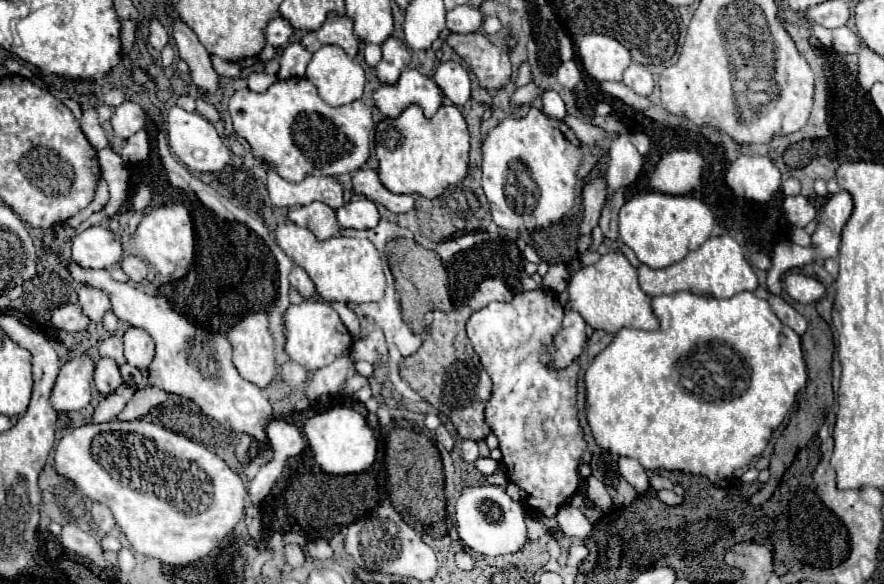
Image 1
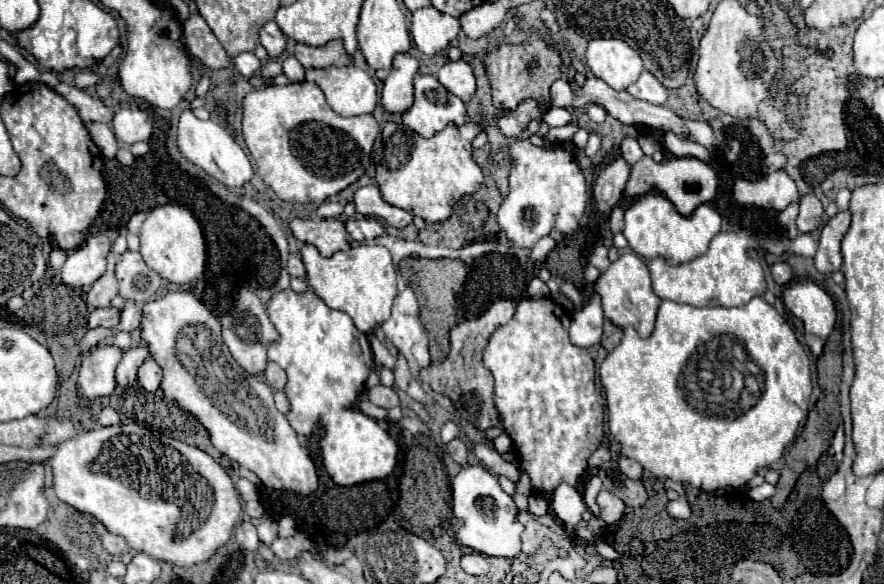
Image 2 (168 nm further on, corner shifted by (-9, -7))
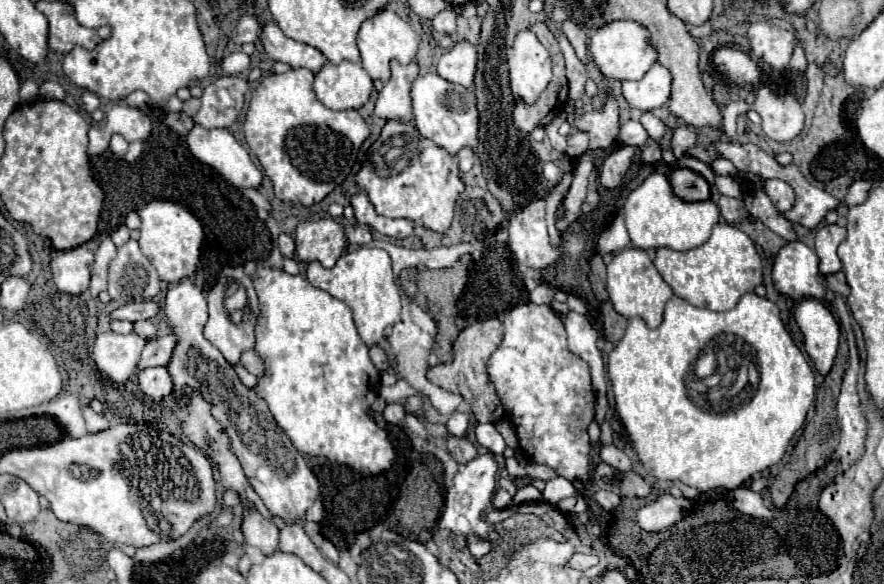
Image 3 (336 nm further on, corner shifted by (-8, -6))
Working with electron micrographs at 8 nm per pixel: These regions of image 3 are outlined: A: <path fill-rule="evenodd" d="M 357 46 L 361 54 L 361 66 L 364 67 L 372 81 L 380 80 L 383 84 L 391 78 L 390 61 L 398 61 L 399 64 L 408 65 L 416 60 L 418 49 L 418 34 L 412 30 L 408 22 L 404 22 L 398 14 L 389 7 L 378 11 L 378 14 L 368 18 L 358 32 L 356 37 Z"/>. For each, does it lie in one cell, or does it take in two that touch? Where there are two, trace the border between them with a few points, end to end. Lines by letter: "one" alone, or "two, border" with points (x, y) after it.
A: one

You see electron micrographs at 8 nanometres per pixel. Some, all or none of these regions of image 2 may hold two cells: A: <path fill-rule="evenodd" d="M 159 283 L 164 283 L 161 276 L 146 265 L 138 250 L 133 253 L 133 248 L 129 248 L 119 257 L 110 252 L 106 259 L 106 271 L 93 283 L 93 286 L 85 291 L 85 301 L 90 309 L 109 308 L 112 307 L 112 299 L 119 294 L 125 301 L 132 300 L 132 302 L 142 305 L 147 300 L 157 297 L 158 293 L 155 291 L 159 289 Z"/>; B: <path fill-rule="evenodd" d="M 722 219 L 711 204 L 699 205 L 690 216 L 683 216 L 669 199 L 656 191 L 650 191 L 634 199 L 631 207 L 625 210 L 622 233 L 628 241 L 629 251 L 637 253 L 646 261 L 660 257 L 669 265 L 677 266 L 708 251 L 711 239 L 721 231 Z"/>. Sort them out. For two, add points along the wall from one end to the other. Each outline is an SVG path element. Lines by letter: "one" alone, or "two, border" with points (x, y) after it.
A: two, border (119, 257), (114, 268), (115, 281), (118, 284), (119, 293)
B: one

